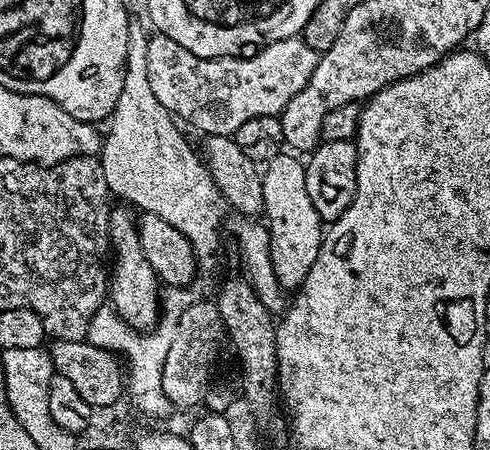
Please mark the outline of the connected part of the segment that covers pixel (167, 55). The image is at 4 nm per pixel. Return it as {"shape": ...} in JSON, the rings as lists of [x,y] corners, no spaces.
{"shape":[[[155,33],[147,40],[147,52],[145,53],[145,69],[149,69],[149,85],[153,89],[153,97],[157,97],[157,101],[161,101],[161,105],[165,105],[167,112],[176,120],[188,123],[191,127],[203,131],[204,136],[209,135],[229,135],[234,136],[237,129],[241,129],[241,125],[245,125],[245,121],[249,121],[249,117],[261,117],[262,115],[279,115],[285,109],[285,105],[289,105],[289,101],[293,101],[293,97],[297,97],[297,93],[301,93],[301,89],[305,89],[305,85],[313,75],[313,69],[319,63],[320,52],[316,48],[311,47],[301,37],[286,39],[285,41],[277,41],[273,45],[264,47],[262,51],[258,51],[256,55],[240,57],[238,59],[199,59],[193,53],[189,53],[189,49],[177,45],[177,41],[173,41],[169,37]]]}

